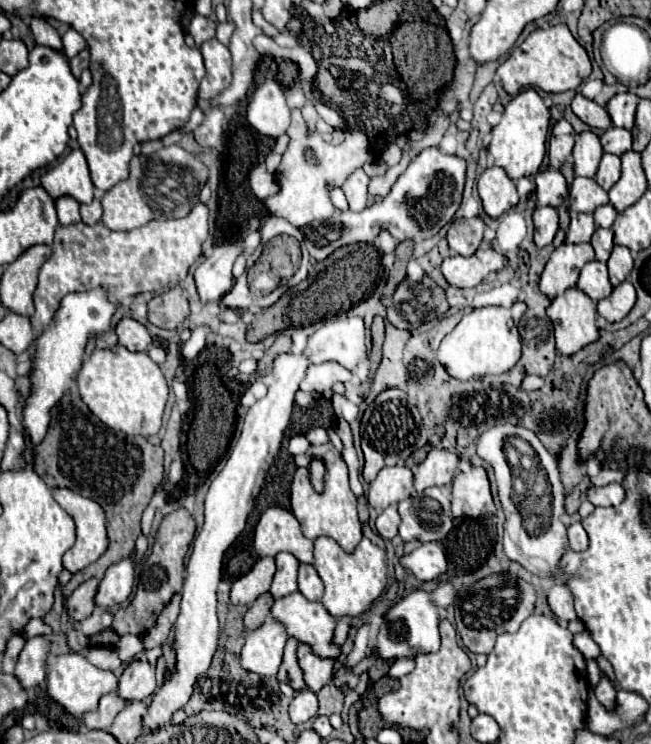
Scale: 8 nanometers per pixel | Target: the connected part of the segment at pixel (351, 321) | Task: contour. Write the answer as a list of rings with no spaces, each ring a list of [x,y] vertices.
[[[339,317],[327,321],[307,347],[313,363],[335,361],[347,371],[355,371],[369,353],[365,347],[365,327],[359,317]]]

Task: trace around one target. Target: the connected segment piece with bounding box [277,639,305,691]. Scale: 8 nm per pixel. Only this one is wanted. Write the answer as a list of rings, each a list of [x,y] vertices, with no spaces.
[[[287,641],[285,645],[285,653],[283,653],[283,663],[279,667],[279,673],[277,673],[277,681],[279,683],[289,683],[295,691],[301,691],[305,685],[303,685],[303,673],[299,669],[299,663],[297,663],[297,657],[295,657],[295,641]]]

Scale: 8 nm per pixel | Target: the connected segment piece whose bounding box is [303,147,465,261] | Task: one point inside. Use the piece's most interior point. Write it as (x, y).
(425, 197)

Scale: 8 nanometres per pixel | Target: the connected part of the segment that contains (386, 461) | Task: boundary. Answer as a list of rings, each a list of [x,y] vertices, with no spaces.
[[[399,389],[383,391],[363,413],[361,419],[361,449],[365,453],[363,479],[371,483],[383,467],[403,463],[413,451],[421,449],[427,443],[427,429],[421,423],[421,415],[409,397]]]

